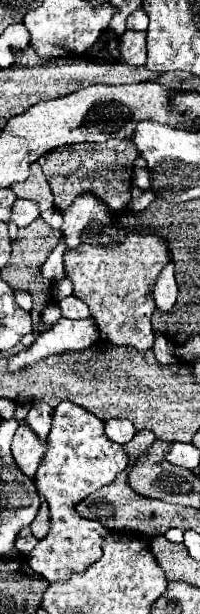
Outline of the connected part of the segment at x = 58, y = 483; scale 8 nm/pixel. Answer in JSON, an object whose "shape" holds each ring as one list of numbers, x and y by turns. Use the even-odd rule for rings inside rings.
{"shape":[[60,403,56,407,48,435,48,451,42,465,38,467,34,481,38,493,48,501,52,517,50,533,28,555,28,563,38,575,48,579,50,583,62,583,68,581,74,573,86,571,94,561,98,561,98,557,102,557,102,539,112,531,96,520,80,517,74,507,90,493,98,491,104,485,110,485,126,467,128,455,122,445,106,437,102,419,78,407,76,403]]}

